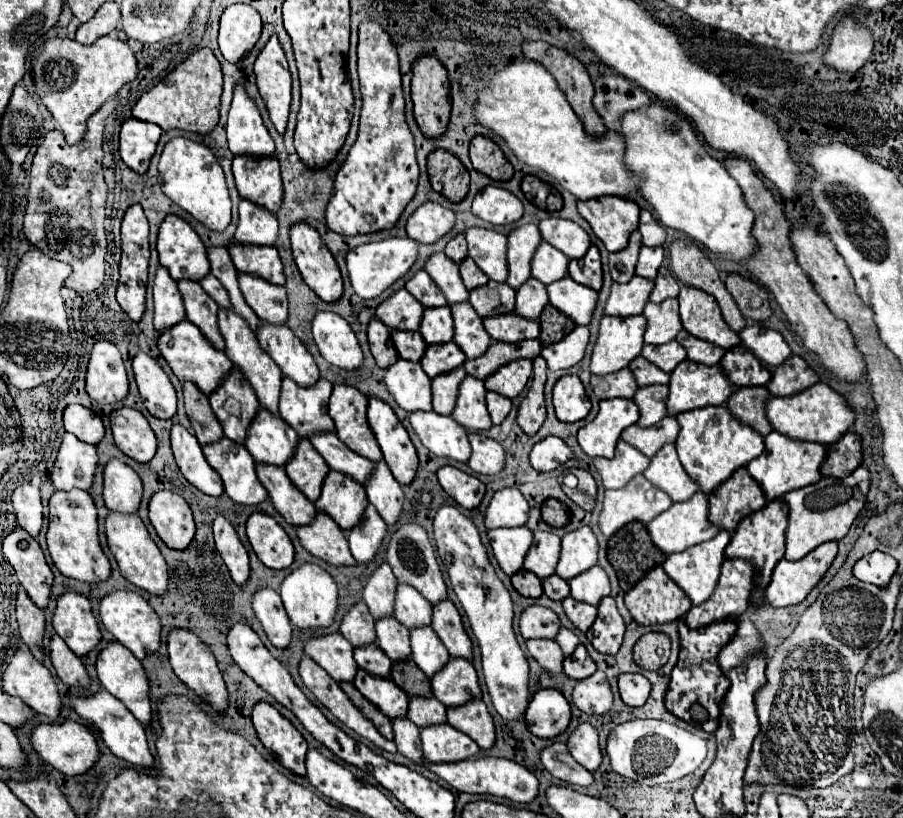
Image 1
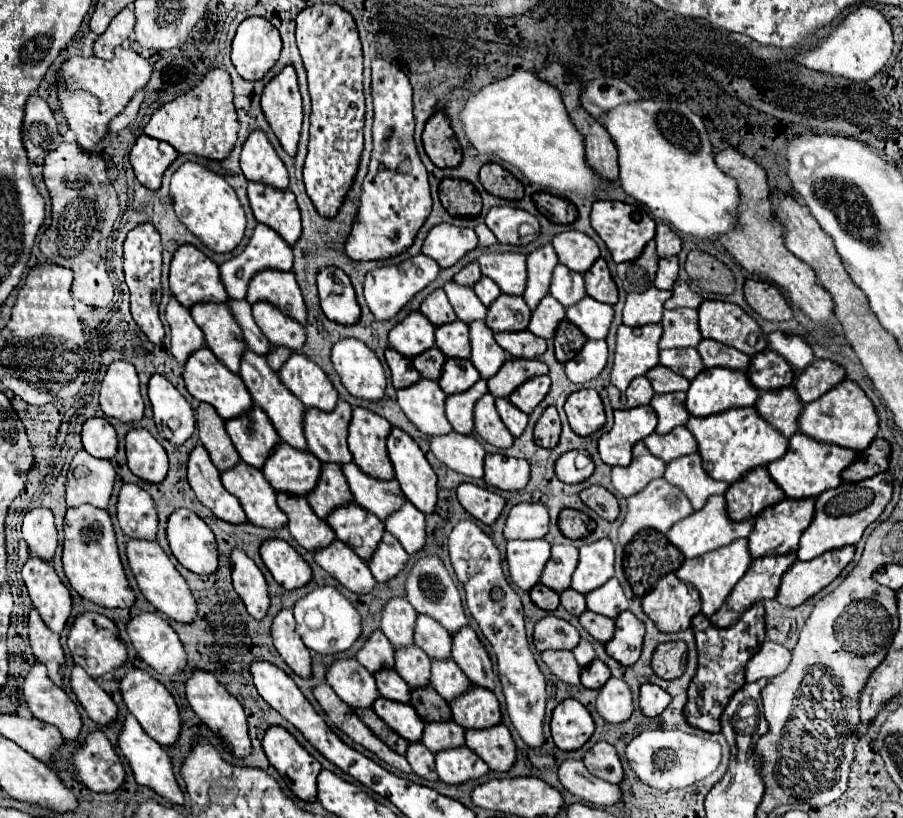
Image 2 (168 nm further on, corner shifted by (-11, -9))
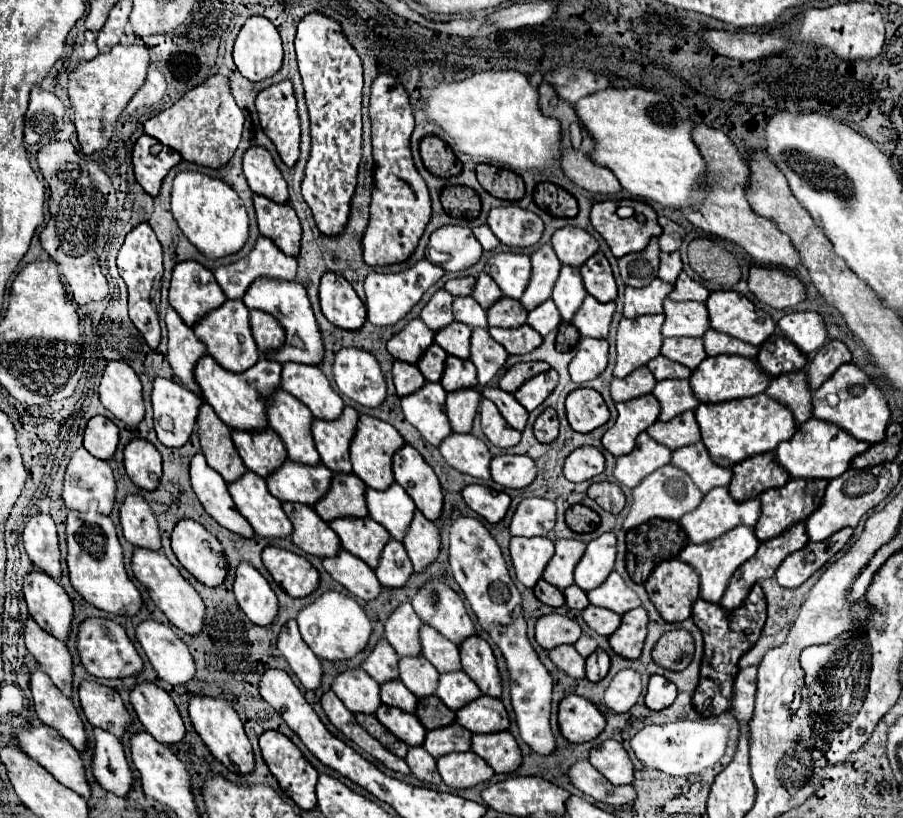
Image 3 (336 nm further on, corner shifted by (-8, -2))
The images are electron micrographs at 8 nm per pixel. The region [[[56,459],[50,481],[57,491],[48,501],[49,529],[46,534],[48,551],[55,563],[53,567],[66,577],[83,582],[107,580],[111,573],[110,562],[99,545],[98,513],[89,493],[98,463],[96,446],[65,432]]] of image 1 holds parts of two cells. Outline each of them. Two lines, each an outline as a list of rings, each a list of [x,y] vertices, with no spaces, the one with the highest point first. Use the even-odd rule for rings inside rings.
[[[65,432],[60,443],[57,461],[53,467],[50,481],[53,483],[55,490],[69,491],[70,489],[84,489],[89,492],[93,484],[95,468],[97,468],[98,456],[96,446],[85,443],[77,439],[75,435]]]
[[[84,489],[55,491],[48,501],[49,529],[46,542],[51,559],[55,563],[53,567],[61,574],[79,581],[96,583],[110,577],[111,567],[99,545],[98,513],[91,497]]]

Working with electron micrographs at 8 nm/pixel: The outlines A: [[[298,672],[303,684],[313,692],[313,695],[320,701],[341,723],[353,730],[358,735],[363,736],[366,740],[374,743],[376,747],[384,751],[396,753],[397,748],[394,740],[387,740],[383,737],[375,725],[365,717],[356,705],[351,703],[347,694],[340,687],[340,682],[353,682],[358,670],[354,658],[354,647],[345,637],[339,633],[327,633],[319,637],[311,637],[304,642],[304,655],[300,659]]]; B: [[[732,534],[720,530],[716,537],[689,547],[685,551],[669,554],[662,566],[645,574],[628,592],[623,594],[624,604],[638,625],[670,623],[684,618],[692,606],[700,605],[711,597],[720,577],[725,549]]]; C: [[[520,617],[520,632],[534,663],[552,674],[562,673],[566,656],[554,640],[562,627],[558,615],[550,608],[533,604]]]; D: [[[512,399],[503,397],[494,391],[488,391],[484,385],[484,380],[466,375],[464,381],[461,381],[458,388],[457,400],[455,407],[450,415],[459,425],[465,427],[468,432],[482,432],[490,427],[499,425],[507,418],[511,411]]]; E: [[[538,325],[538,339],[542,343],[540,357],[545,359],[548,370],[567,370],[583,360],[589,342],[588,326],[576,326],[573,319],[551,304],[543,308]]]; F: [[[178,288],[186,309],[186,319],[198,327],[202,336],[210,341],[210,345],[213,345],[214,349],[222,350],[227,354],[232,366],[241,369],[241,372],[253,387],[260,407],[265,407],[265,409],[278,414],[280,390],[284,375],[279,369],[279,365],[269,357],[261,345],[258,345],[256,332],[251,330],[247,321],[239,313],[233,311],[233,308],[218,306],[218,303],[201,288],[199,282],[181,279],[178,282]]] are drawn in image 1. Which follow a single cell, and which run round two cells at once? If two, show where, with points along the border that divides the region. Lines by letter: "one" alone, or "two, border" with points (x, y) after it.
A: two, border (304, 654), (310, 656), (335, 681), (339, 682)
B: two, border (662, 566), (661, 568), (664, 572), (688, 596), (692, 605)
C: two, border (526, 639), (537, 637), (553, 639)
D: two, border (487, 389), (485, 405), (490, 420), (493, 423)
E: two, border (575, 325), (567, 335), (559, 340), (542, 344)
F: two, border (218, 306), (217, 326), (224, 341), (224, 350)

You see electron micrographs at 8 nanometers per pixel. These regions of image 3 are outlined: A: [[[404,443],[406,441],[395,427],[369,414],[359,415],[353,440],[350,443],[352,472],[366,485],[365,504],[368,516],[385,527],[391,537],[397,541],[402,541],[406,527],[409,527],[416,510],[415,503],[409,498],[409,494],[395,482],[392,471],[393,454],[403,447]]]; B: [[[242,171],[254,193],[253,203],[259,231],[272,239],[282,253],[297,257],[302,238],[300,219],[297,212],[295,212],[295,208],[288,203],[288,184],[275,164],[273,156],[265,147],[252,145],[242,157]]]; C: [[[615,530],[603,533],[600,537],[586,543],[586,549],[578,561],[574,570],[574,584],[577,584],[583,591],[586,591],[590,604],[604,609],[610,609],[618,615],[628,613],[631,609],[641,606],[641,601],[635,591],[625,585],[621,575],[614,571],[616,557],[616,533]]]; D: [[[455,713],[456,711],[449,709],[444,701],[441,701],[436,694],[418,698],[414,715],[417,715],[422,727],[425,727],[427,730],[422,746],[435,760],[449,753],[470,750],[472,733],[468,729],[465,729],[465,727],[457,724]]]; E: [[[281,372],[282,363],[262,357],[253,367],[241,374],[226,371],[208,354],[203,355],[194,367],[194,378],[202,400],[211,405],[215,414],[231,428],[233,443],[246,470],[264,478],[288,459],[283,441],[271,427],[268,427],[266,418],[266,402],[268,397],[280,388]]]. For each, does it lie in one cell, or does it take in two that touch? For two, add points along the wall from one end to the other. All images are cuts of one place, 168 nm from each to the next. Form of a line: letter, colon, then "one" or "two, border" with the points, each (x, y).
A: two, border (394, 482), (382, 490), (371, 486), (366, 488)
B: two, border (254, 194), (262, 194), (276, 202), (287, 203)
C: two, border (613, 571), (603, 582), (586, 592)
D: two, border (455, 722), (441, 726), (427, 730)
E: two, border (267, 426), (260, 429), (231, 430)

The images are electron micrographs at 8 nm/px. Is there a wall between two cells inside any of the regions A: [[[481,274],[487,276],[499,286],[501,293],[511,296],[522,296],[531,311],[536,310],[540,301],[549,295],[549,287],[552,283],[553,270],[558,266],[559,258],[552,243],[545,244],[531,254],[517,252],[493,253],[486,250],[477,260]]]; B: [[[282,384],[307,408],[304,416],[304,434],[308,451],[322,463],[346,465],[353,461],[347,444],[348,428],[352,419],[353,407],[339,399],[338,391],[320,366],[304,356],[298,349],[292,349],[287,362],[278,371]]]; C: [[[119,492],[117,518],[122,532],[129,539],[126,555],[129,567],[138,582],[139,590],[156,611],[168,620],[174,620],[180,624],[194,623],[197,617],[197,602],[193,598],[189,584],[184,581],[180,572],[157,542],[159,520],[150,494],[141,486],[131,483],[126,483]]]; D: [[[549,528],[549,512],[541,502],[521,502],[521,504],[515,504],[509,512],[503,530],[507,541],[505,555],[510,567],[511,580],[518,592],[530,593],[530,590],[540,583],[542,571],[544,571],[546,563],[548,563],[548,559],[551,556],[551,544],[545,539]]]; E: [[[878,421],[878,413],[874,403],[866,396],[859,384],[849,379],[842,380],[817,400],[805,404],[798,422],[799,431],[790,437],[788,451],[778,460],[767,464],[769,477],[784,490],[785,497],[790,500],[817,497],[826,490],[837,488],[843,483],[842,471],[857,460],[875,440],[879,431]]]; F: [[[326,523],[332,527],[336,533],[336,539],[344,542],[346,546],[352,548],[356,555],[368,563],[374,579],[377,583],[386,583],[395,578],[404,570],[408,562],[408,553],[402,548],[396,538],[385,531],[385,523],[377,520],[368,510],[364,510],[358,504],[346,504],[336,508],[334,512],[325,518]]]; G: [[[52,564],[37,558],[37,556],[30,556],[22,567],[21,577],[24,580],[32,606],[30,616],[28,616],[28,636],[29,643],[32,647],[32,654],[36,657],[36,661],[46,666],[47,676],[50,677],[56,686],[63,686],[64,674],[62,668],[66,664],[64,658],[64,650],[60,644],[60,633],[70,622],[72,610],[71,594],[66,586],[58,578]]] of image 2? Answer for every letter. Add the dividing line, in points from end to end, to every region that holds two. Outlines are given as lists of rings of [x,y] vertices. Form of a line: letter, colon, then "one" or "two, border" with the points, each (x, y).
A: two, border (527, 255), (526, 283), (522, 296)
B: two, border (339, 399), (331, 411), (324, 411), (313, 407), (307, 409)
C: two, border (128, 538), (136, 537), (156, 541)
D: two, border (544, 539), (517, 538), (507, 541)
E: two, border (799, 431), (820, 441), (836, 443), (861, 452)
F: two, border (385, 531), (376, 547), (367, 562)
G: two, border (33, 608), (39, 613), (39, 617), (54, 632), (59, 634)

